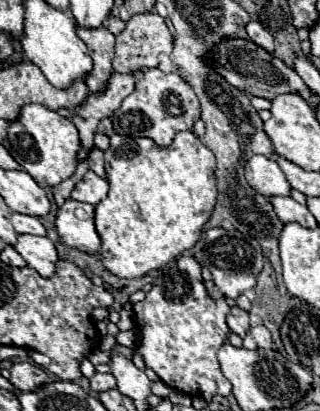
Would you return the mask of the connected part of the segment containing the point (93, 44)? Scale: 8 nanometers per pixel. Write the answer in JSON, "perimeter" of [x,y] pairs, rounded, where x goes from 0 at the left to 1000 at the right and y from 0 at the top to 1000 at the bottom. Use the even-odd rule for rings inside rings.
{"perimeter":[[[331,66],[306,71],[238,71],[244,90],[269,105],[275,129],[294,148],[288,178],[269,187],[269,207],[281,226],[319,226],[331,217],[331,197],[350,182],[350,144],[356,144],[356,85]]]}

